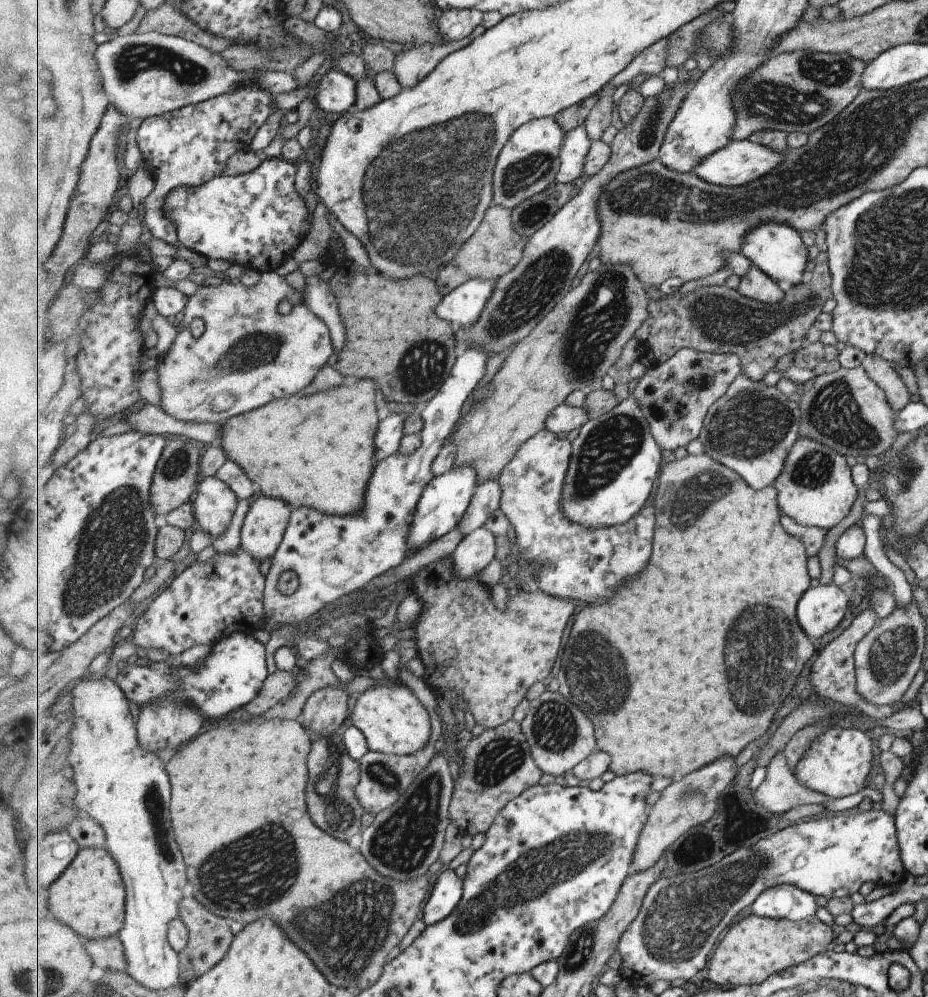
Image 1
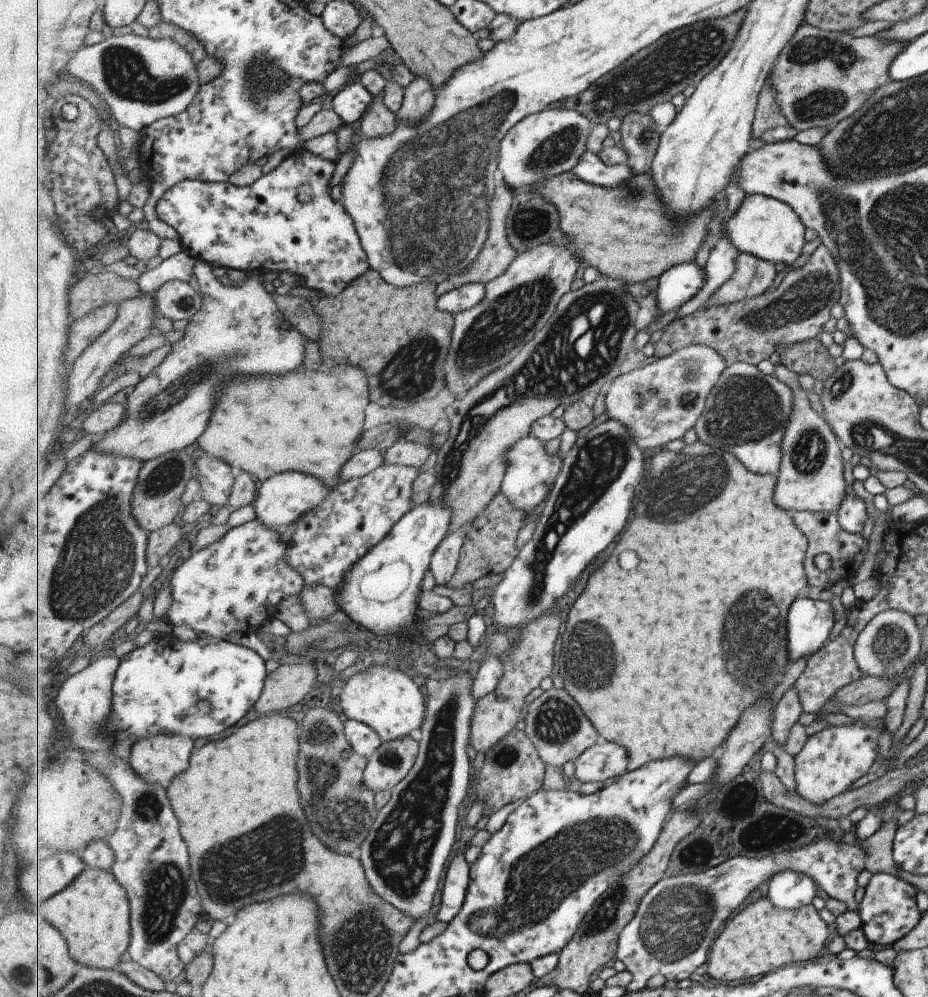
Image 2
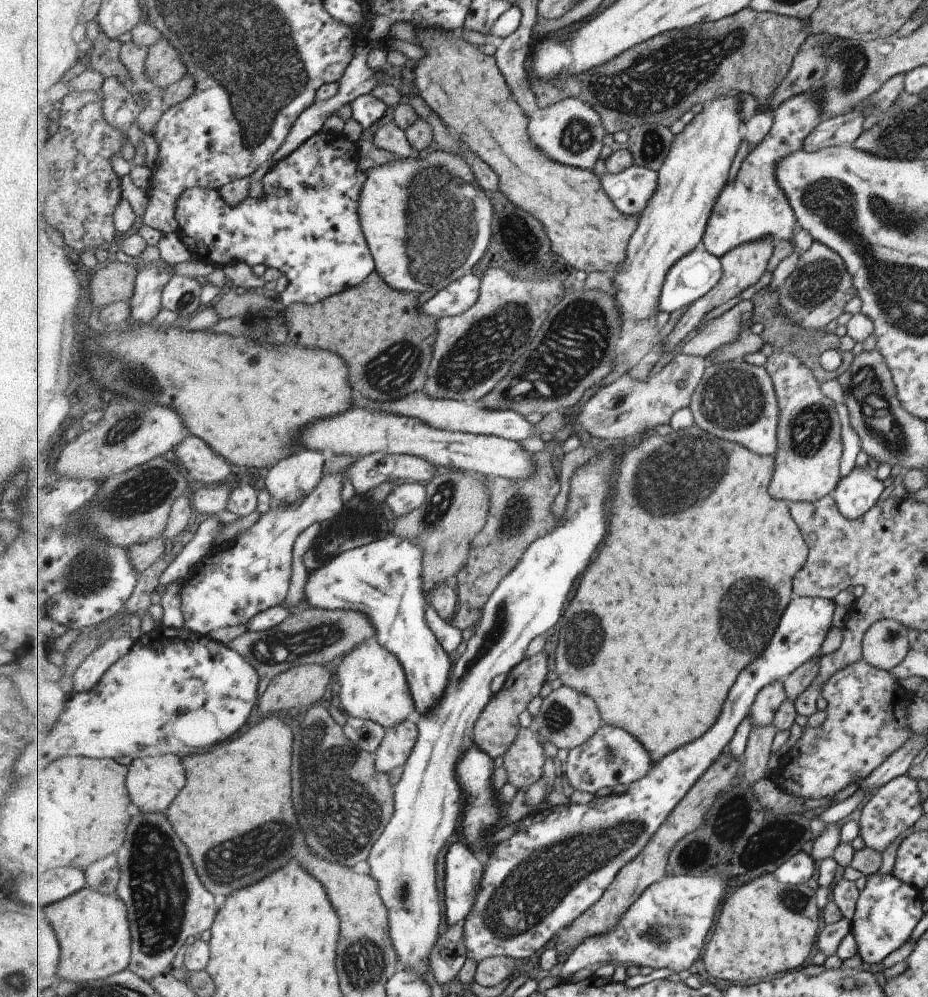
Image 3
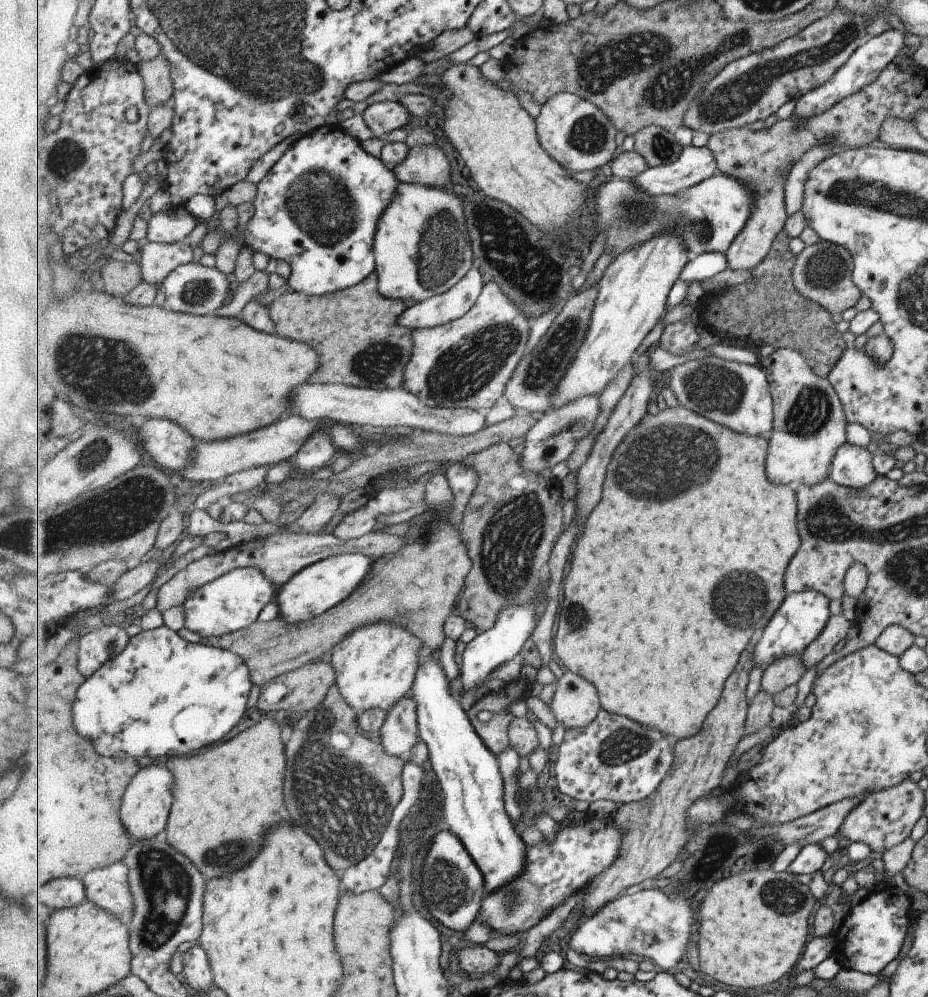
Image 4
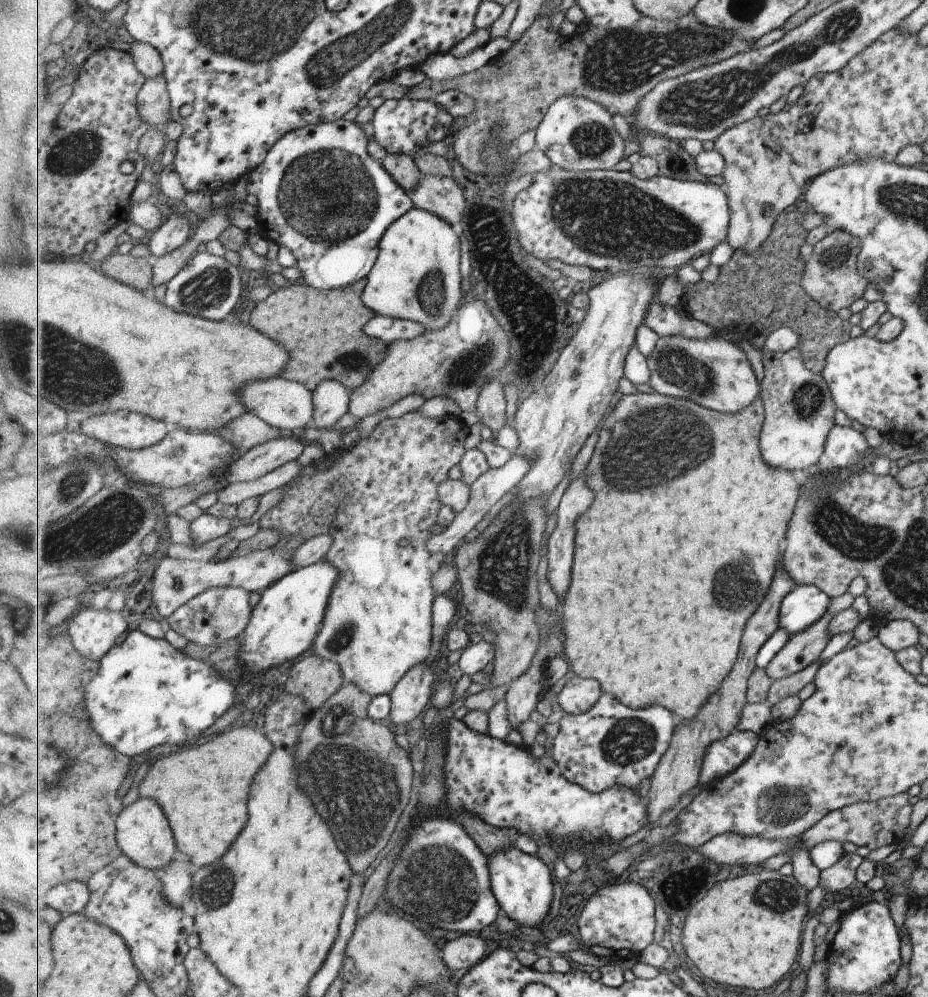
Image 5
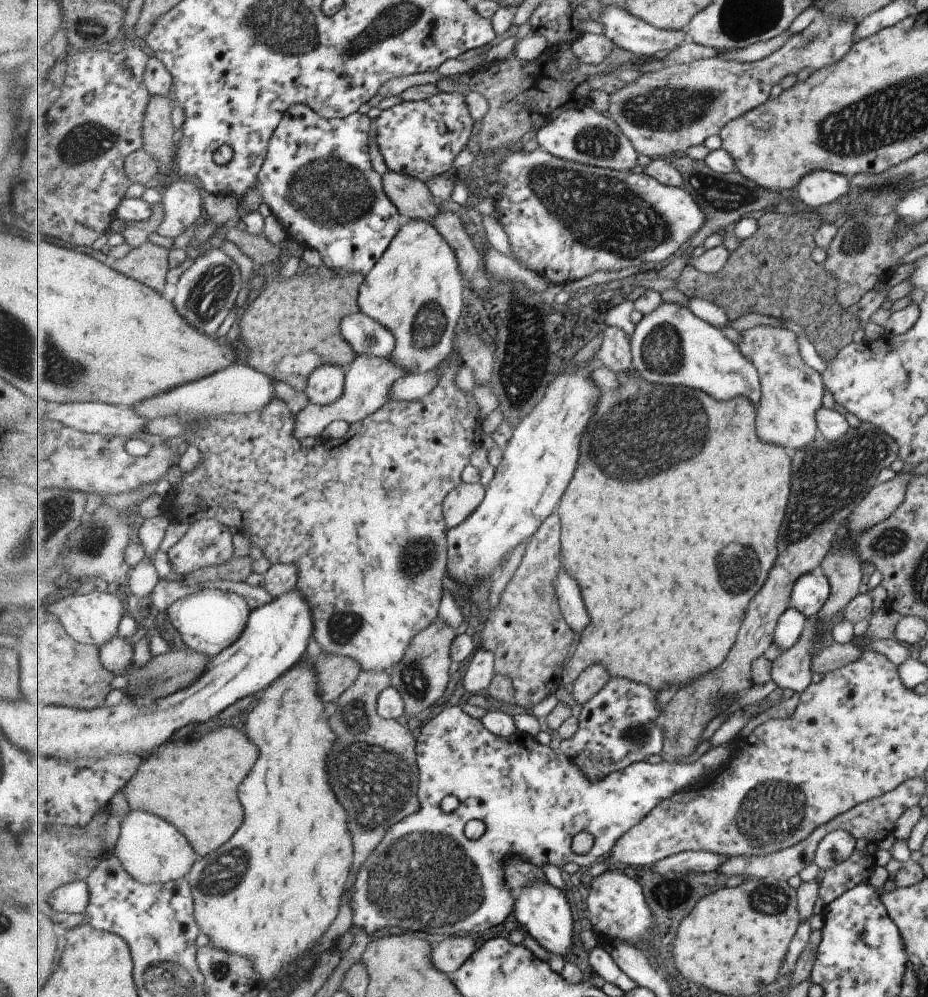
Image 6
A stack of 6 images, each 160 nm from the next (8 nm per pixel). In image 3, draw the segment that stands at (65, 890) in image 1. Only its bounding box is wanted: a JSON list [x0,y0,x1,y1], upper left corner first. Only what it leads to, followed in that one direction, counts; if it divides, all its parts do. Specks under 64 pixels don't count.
[41,886,132,981]

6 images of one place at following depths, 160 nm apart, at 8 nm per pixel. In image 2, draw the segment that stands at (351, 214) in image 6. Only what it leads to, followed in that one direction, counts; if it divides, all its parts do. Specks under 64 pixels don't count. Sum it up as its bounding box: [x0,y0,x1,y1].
[157,147,371,304]

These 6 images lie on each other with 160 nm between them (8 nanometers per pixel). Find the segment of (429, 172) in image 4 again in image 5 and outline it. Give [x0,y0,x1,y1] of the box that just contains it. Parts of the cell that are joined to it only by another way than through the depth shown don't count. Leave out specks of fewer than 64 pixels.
[411,175,465,227]

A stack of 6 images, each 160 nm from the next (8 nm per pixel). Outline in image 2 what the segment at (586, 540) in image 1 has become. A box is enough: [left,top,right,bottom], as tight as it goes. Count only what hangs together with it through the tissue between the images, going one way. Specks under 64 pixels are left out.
[502,436,564,519]

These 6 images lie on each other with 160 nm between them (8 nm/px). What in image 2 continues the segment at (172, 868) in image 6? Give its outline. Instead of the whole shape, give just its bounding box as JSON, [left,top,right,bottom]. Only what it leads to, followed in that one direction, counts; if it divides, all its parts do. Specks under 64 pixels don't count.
[129,734,195,789]

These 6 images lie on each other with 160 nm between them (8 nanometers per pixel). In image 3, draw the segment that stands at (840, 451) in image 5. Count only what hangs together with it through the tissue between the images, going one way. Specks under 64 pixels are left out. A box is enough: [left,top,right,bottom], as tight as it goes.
[831,467,883,520]

